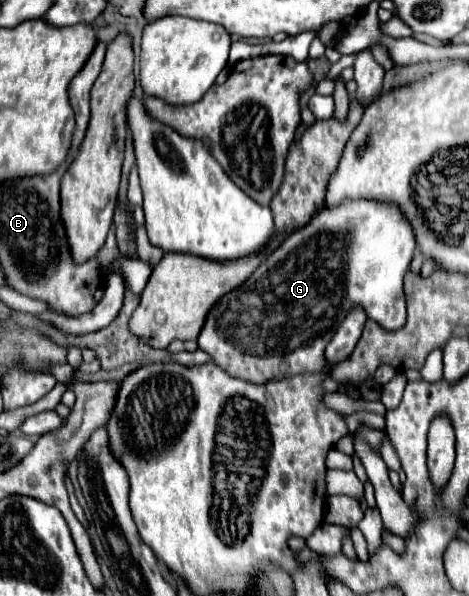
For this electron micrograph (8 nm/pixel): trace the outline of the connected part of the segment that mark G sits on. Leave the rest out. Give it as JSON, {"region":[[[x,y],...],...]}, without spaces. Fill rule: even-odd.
{"region":[[[361,199],[325,209],[305,227],[293,231],[245,283],[223,295],[211,307],[201,335],[197,337],[199,349],[207,351],[231,377],[251,383],[267,383],[271,379],[287,379],[301,373],[323,373],[327,367],[327,341],[353,305],[361,305],[367,317],[385,331],[397,331],[405,325],[403,277],[409,269],[413,251],[413,231],[401,211],[393,205]]]}

